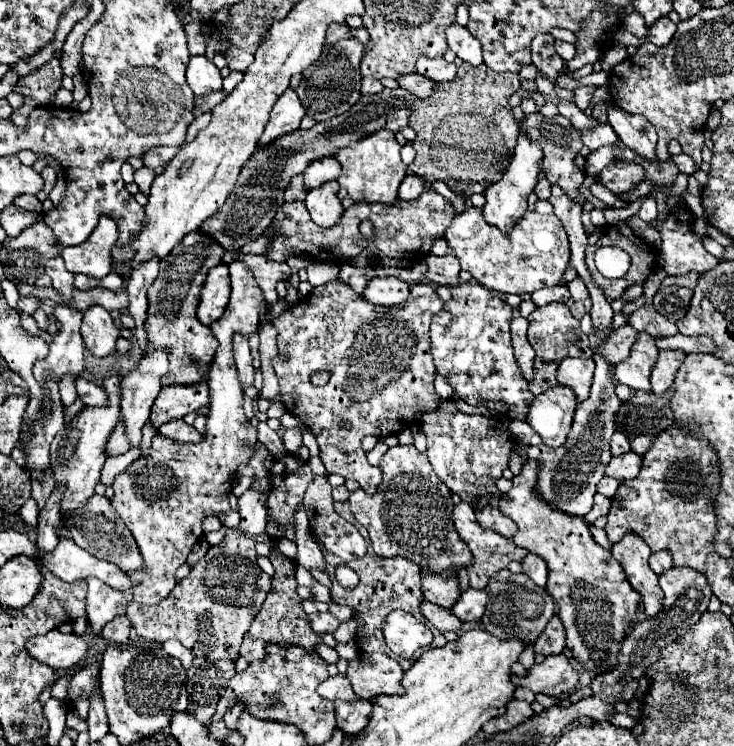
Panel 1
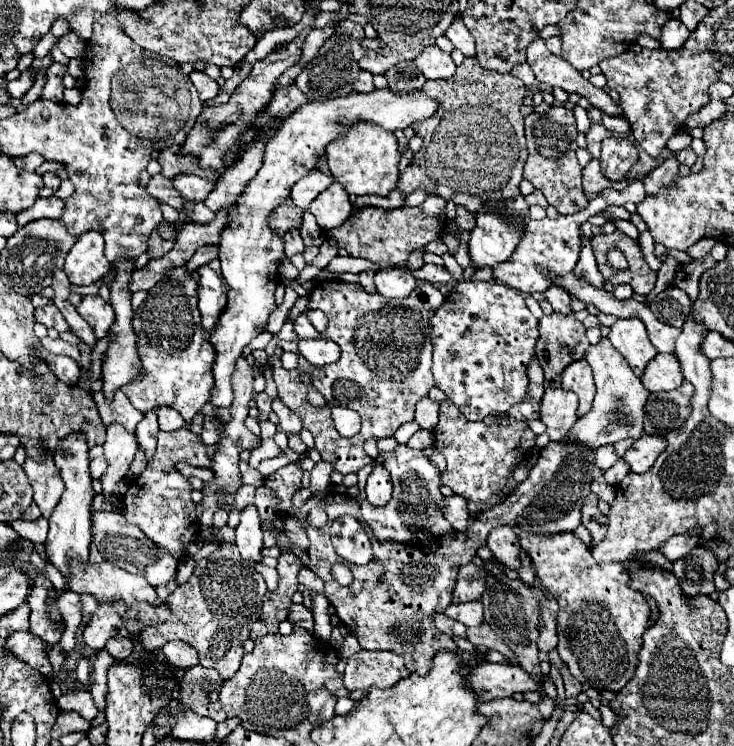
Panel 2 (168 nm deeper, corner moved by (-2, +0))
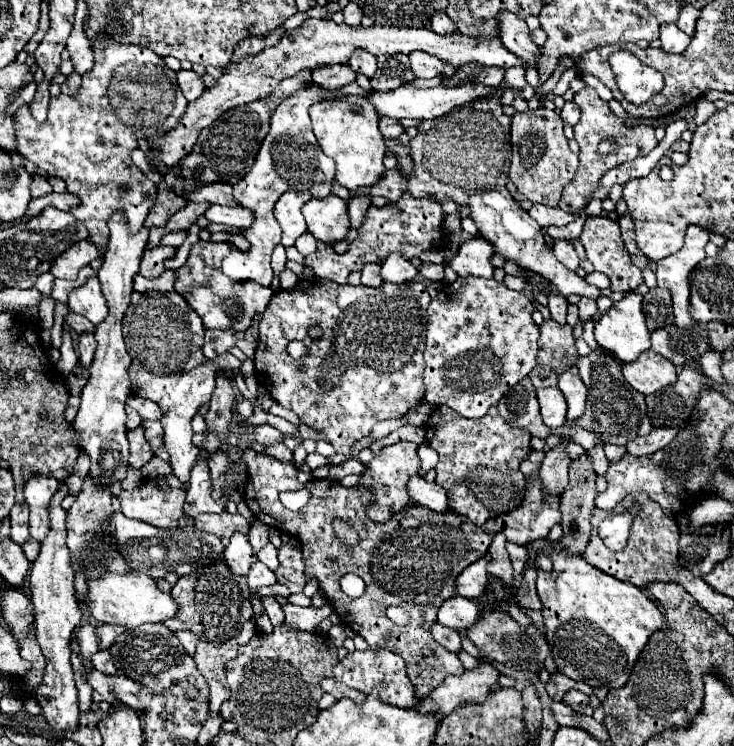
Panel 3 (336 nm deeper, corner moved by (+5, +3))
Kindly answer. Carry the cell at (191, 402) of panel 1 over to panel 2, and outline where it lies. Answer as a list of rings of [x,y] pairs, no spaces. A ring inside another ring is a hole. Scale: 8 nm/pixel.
[[[150,410],[144,414],[142,422],[136,428],[136,442],[138,446],[144,450],[144,456],[148,460],[152,460],[154,450],[156,450],[156,434],[158,434],[158,426],[156,426],[156,412]]]

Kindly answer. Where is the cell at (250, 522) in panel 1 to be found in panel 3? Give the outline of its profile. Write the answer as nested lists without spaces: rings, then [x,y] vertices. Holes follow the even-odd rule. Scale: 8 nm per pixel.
[[[233,533],[231,535],[231,541],[223,553],[227,565],[231,567],[233,573],[239,573],[239,575],[247,575],[249,567],[257,561],[257,555],[247,539],[247,535],[243,533]]]

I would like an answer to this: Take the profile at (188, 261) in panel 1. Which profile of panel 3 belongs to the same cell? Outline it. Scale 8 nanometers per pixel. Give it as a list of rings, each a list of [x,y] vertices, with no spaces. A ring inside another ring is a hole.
[[[177,291],[161,293],[159,297],[147,297],[147,293],[133,293],[131,303],[123,317],[123,337],[127,351],[133,359],[129,377],[133,393],[151,399],[161,405],[165,429],[165,449],[171,455],[173,475],[181,483],[189,483],[189,471],[197,461],[199,449],[191,443],[191,419],[201,405],[209,403],[215,389],[215,373],[221,363],[205,359],[203,347],[203,323],[195,311],[181,299]]]

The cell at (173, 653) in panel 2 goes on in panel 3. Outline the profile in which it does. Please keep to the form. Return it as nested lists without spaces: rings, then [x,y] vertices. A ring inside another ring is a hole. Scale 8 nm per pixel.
[[[179,631],[179,633],[175,633],[175,635],[177,635],[177,639],[181,641],[181,645],[185,647],[185,651],[189,651],[189,655],[193,655],[195,645],[197,645],[197,635],[191,633],[191,631]]]

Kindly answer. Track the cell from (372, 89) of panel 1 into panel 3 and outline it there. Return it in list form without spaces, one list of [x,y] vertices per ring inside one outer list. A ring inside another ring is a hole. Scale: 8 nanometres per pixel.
[[[329,65],[313,71],[313,83],[323,85],[327,89],[339,89],[353,83],[357,73],[349,65]]]

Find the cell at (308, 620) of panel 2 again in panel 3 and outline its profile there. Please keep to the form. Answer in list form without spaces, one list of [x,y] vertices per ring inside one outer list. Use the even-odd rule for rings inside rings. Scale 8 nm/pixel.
[[[263,597],[263,607],[265,607],[265,613],[269,615],[273,625],[279,625],[285,621],[285,615],[281,611],[281,603],[275,597]]]

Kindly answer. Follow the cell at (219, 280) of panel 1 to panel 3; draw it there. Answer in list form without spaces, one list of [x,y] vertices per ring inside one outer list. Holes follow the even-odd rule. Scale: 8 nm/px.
[[[199,241],[191,247],[187,263],[177,269],[177,281],[175,281],[175,291],[181,293],[187,303],[197,311],[201,317],[205,329],[237,329],[245,331],[253,317],[261,311],[267,309],[269,299],[273,297],[273,291],[269,287],[261,287],[259,283],[253,281],[243,281],[235,283],[227,279],[221,273],[221,259],[229,253],[229,243],[205,243]]]

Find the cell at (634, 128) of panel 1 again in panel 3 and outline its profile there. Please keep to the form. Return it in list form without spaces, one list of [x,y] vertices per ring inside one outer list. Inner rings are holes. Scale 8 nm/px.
[[[501,13],[499,17],[499,31],[501,31],[501,43],[519,59],[523,59],[525,65],[537,67],[541,49],[531,41],[529,27],[523,19],[519,19],[513,13]]]

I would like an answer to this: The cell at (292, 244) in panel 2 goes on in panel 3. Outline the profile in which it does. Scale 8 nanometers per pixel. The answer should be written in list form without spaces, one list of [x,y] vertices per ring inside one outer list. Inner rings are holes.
[[[285,191],[275,205],[275,219],[283,229],[283,245],[295,245],[297,237],[307,231],[301,207],[311,199],[311,191]]]

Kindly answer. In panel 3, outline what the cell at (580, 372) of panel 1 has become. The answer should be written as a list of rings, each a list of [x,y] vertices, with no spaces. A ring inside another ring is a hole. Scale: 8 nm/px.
[[[569,367],[567,371],[563,371],[559,375],[559,385],[557,387],[561,389],[561,393],[565,395],[567,405],[569,405],[569,409],[567,409],[567,421],[581,417],[583,411],[585,411],[587,391],[585,391],[585,383],[581,383],[577,367]]]

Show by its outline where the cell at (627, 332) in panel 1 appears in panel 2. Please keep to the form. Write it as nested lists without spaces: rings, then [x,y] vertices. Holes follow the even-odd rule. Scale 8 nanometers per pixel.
[[[602,338],[600,344],[590,346],[586,362],[590,364],[592,374],[594,374],[596,396],[594,396],[590,412],[580,416],[560,442],[562,444],[582,444],[590,450],[596,450],[606,444],[616,444],[618,440],[624,440],[624,438],[638,440],[640,436],[644,436],[644,424],[642,424],[644,404],[646,404],[650,392],[642,386],[640,378],[630,370],[624,356],[608,342],[608,338]]]

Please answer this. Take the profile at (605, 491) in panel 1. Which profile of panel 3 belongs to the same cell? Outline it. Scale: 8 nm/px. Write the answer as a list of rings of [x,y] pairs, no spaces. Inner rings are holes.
[[[605,445],[605,457],[609,463],[617,463],[617,459],[621,459],[623,455],[627,453],[625,447],[619,447],[619,445]]]

